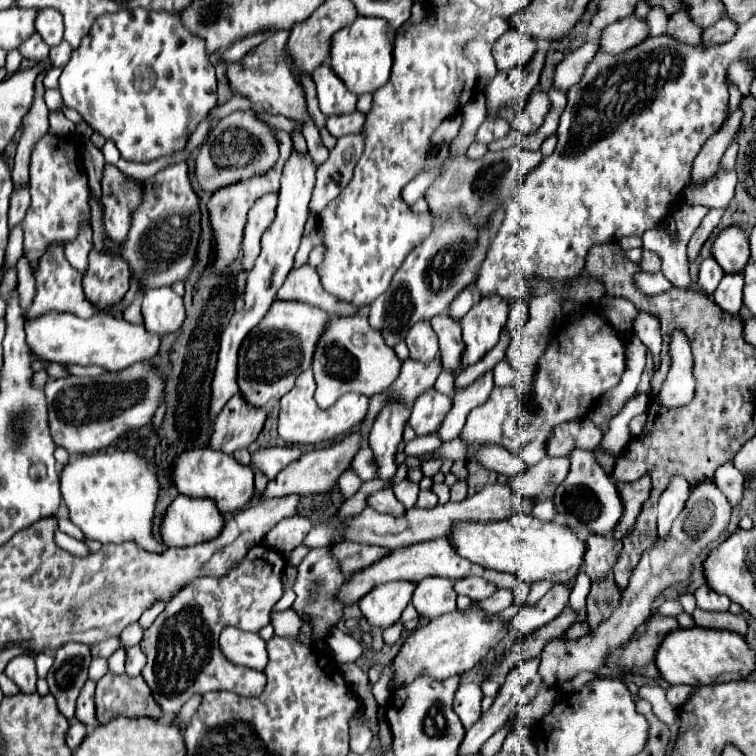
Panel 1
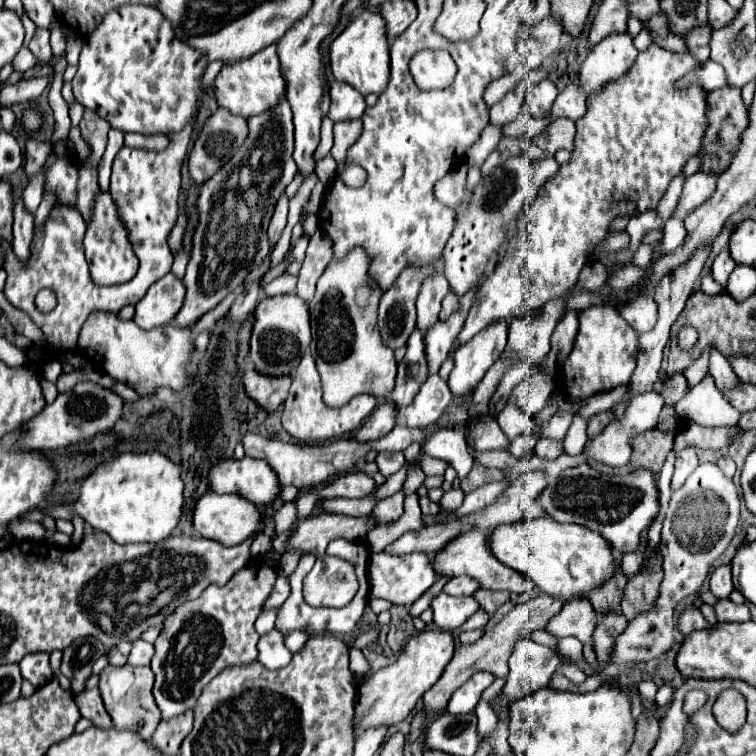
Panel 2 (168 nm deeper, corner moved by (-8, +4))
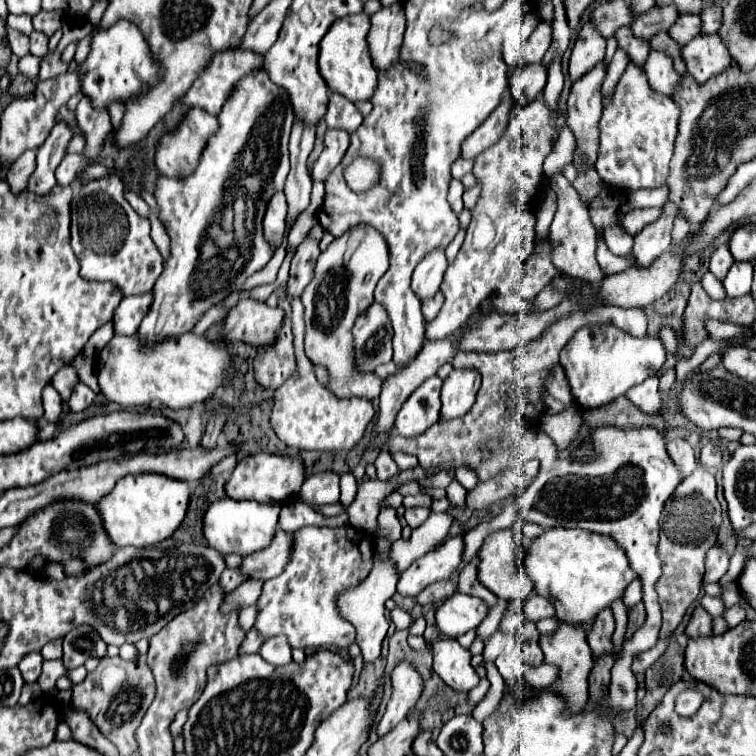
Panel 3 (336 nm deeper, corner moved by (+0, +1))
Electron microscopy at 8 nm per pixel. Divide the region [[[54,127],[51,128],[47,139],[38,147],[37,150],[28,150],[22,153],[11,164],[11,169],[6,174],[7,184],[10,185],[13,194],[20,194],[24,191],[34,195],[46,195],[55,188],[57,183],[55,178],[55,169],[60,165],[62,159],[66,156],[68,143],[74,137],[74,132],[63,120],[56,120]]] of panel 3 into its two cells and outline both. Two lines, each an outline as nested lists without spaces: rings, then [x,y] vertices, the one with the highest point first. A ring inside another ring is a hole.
[[[56,120],[47,139],[36,150],[36,167],[28,178],[28,192],[34,195],[46,195],[57,183],[55,169],[66,156],[68,143],[74,132],[63,120]]]
[[[28,150],[22,153],[11,164],[11,169],[6,174],[7,184],[10,185],[13,194],[28,191],[28,178],[36,167],[36,150]]]

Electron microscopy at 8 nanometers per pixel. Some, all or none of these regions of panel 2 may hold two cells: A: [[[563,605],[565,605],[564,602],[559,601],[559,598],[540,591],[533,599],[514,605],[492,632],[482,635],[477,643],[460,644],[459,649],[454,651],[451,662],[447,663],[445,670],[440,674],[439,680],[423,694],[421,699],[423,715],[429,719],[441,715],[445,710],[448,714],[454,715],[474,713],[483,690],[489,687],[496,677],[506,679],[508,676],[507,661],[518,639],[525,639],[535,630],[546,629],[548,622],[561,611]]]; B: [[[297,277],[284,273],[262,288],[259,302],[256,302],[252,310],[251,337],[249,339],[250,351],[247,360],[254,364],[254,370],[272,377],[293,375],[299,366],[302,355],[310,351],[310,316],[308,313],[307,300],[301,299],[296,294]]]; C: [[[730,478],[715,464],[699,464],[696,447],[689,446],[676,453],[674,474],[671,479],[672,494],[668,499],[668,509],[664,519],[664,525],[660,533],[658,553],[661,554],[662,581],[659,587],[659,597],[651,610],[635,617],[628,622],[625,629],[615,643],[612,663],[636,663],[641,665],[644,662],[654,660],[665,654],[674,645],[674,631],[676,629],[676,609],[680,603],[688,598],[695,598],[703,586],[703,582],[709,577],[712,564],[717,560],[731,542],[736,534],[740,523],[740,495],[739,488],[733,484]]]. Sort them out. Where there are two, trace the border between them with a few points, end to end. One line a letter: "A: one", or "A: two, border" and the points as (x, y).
A: two, border (495, 677), (488, 670), (476, 670), (451, 694), (445, 709)
B: two, border (295, 293), (278, 294), (262, 294)
C: two, border (699, 464), (680, 486), (672, 489)

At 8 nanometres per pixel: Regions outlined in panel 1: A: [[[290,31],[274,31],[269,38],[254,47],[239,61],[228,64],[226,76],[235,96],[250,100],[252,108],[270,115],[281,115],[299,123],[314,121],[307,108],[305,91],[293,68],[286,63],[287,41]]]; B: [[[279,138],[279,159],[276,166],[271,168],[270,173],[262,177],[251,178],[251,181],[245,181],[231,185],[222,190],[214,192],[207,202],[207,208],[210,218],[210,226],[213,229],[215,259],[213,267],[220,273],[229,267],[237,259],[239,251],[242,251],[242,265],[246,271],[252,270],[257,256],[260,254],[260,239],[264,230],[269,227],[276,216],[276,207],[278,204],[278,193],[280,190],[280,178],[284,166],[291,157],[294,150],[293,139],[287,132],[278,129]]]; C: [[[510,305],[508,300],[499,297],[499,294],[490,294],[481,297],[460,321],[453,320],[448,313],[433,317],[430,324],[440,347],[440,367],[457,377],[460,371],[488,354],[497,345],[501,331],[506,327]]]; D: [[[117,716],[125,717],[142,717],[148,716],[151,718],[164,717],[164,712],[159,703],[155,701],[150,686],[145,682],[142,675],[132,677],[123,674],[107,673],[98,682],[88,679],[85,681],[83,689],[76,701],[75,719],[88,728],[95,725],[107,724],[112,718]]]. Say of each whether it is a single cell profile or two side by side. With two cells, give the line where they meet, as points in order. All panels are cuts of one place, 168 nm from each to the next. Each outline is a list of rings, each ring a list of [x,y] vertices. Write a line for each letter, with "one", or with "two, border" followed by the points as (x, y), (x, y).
A: one
B: two, border (277, 193), (264, 193), (251, 204), (243, 227), (241, 249)
C: two, border (460, 321), (461, 339), (465, 344), (462, 351), (460, 370)
D: two, border (96, 682), (93, 698), (95, 717), (98, 723)

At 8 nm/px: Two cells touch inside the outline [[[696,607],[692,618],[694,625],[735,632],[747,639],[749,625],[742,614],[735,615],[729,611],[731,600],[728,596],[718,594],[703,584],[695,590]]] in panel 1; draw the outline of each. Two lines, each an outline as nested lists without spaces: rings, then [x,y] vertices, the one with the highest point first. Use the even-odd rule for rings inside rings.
[[[703,584],[695,590],[696,607],[706,611],[726,612],[729,611],[731,600],[728,596],[718,594],[710,587]]]
[[[695,607],[692,618],[694,621],[694,625],[705,628],[735,632],[739,634],[740,637],[747,639],[749,625],[742,614],[735,615],[730,611],[706,611],[702,610],[699,607]]]

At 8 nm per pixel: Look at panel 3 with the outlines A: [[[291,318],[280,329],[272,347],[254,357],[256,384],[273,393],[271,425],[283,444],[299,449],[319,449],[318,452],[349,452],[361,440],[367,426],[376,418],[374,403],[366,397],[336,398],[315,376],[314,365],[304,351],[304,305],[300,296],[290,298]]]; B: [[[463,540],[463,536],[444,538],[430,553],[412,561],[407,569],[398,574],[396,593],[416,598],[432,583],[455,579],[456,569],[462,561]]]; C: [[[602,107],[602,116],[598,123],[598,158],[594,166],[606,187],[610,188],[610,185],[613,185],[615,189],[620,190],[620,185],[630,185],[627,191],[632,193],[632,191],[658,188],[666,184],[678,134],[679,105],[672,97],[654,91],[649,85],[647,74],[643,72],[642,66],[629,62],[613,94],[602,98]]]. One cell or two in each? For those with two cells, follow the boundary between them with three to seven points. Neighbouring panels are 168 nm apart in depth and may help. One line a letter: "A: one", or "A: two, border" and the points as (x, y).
A: two, border (290, 320), (295, 369), (291, 376), (272, 392)
B: one
C: one

